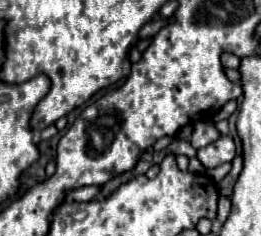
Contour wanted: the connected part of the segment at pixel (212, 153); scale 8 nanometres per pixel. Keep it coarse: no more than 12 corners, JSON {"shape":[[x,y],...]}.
{"shape":[[221,135],[215,143],[197,151],[205,169],[233,161],[235,143]]}

